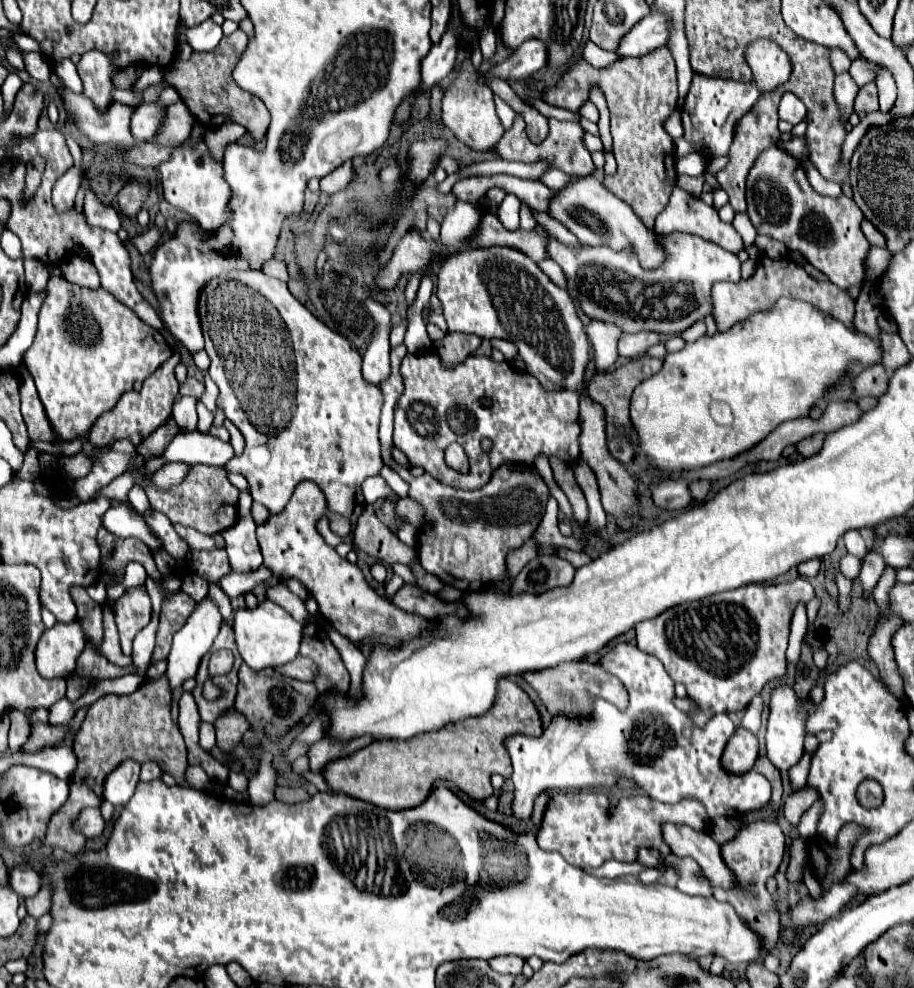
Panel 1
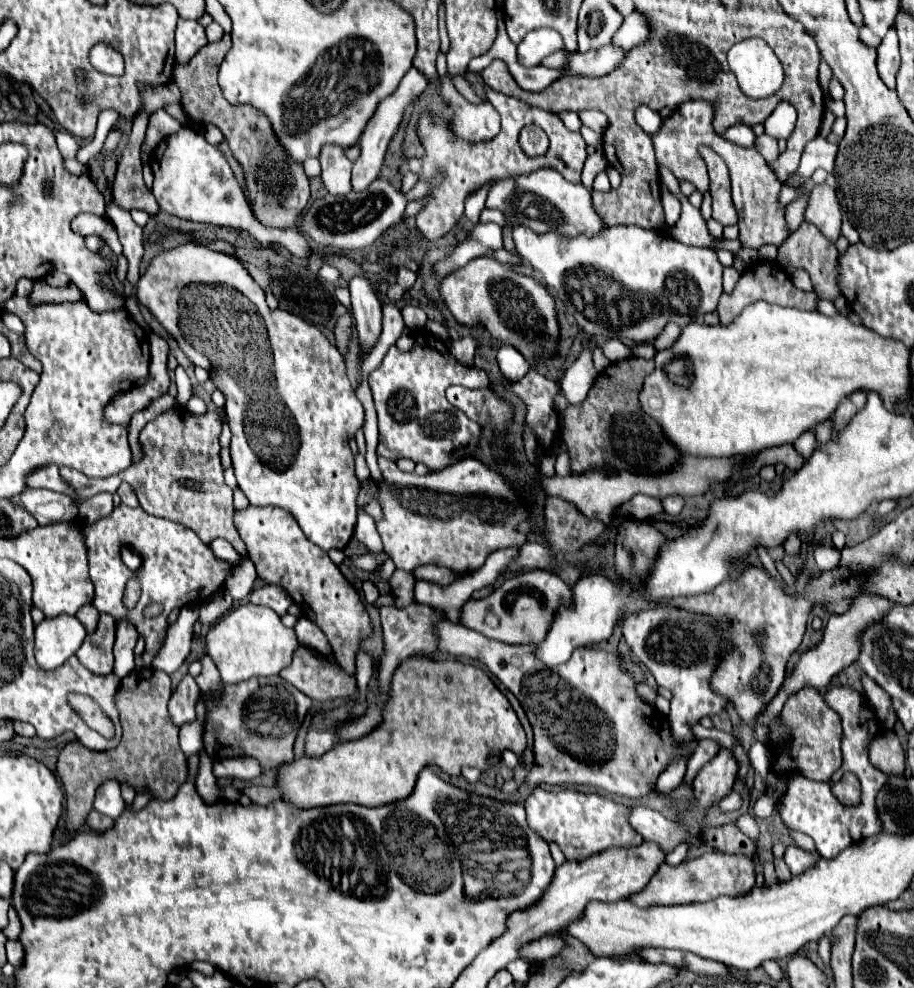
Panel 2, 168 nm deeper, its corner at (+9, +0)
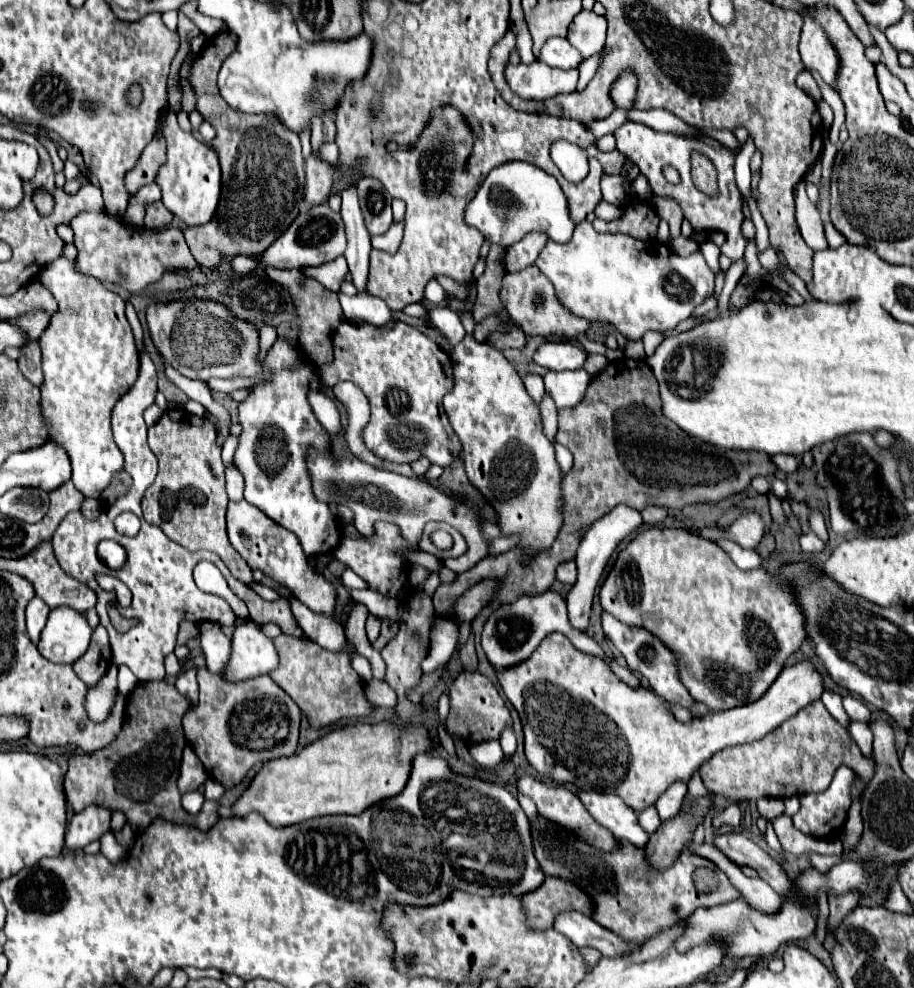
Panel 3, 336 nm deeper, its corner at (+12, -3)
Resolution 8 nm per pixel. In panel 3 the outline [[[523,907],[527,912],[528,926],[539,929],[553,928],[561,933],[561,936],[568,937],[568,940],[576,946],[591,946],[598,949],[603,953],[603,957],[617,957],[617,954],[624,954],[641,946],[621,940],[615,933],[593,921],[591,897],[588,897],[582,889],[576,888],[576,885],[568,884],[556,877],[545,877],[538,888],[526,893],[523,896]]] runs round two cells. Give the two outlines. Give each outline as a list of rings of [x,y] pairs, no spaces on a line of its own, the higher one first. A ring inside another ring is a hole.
[[[545,877],[538,888],[523,896],[528,926],[539,929],[553,928],[553,917],[567,910],[576,910],[591,916],[592,901],[576,885],[556,877]]]
[[[567,910],[553,917],[553,929],[568,937],[576,946],[591,946],[603,953],[603,957],[617,957],[629,950],[640,948],[640,944],[633,944],[621,940],[615,933],[598,925],[591,916],[576,910]]]

